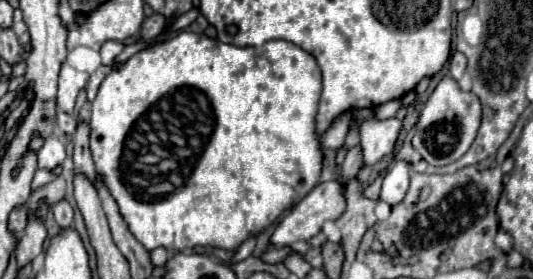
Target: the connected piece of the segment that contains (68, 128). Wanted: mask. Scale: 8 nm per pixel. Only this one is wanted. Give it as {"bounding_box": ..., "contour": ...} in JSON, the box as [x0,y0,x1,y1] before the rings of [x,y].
{"bounding_box":[57,112,77,136],"contour":[[[57,112],[57,128],[61,130],[61,132],[65,132],[67,136],[73,136],[75,134],[75,128],[77,128],[77,120],[73,118],[73,116],[69,116],[69,114],[65,114],[65,112]]]}

